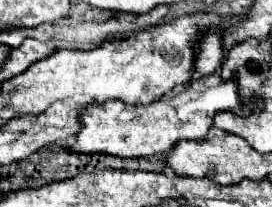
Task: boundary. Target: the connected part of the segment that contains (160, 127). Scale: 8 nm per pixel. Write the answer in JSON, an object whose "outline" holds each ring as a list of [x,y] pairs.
{"outline":[[[216,74],[202,76],[192,82],[184,92],[170,100],[158,100],[147,105],[132,106],[120,100],[108,100],[102,104],[88,104],[80,114],[80,132],[74,136],[74,144],[66,146],[70,154],[109,154],[123,158],[146,158],[166,152],[176,140],[200,140],[206,138],[214,114],[230,110],[244,114],[244,104],[238,96],[236,80],[222,80]]]}

